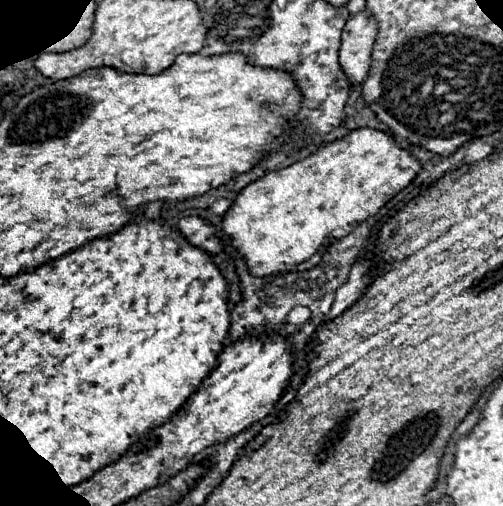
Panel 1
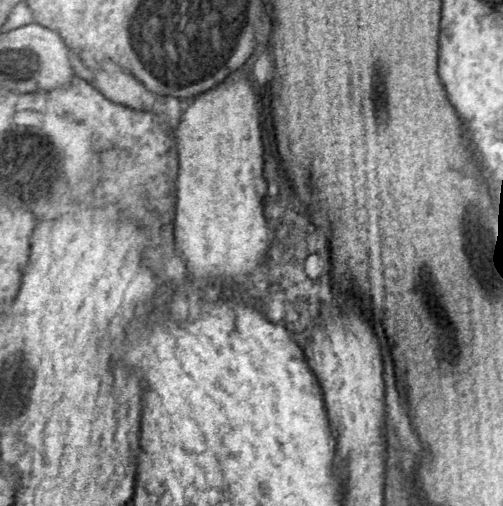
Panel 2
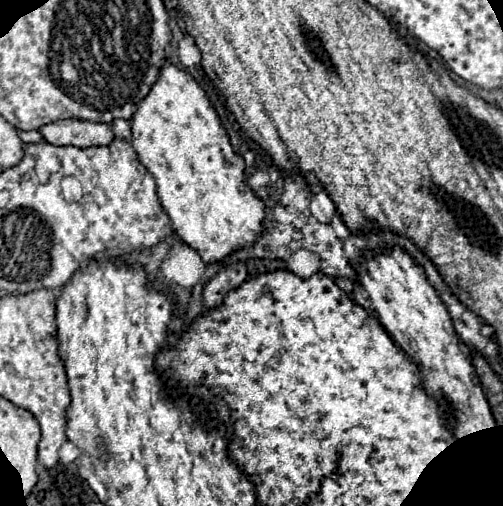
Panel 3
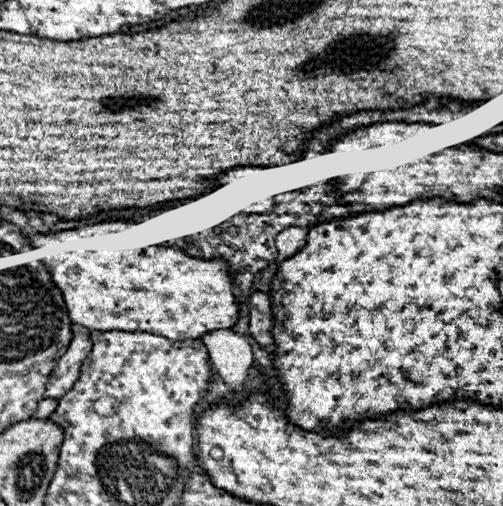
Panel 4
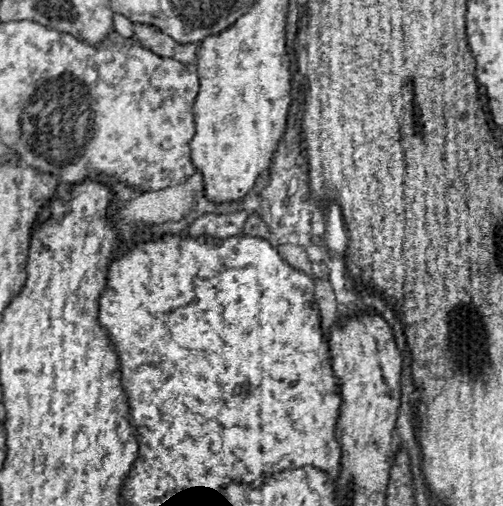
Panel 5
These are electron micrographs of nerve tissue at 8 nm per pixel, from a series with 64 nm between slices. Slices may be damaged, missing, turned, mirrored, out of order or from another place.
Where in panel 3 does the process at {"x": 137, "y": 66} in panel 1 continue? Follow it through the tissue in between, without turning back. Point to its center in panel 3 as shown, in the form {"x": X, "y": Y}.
{"x": 21, "y": 360}

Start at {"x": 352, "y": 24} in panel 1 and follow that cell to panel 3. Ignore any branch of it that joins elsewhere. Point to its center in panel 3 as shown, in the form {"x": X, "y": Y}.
{"x": 61, "y": 133}

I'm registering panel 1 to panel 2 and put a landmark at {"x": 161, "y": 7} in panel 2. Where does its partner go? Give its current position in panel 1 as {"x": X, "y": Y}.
{"x": 445, "y": 53}

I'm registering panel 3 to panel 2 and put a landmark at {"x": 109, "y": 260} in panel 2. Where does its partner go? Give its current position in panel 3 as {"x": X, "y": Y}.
{"x": 132, "y": 293}

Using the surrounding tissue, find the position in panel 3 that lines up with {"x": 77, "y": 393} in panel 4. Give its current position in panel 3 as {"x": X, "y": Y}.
{"x": 65, "y": 155}

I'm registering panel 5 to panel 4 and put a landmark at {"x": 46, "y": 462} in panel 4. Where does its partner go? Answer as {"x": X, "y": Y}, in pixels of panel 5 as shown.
{"x": 63, "y": 23}

